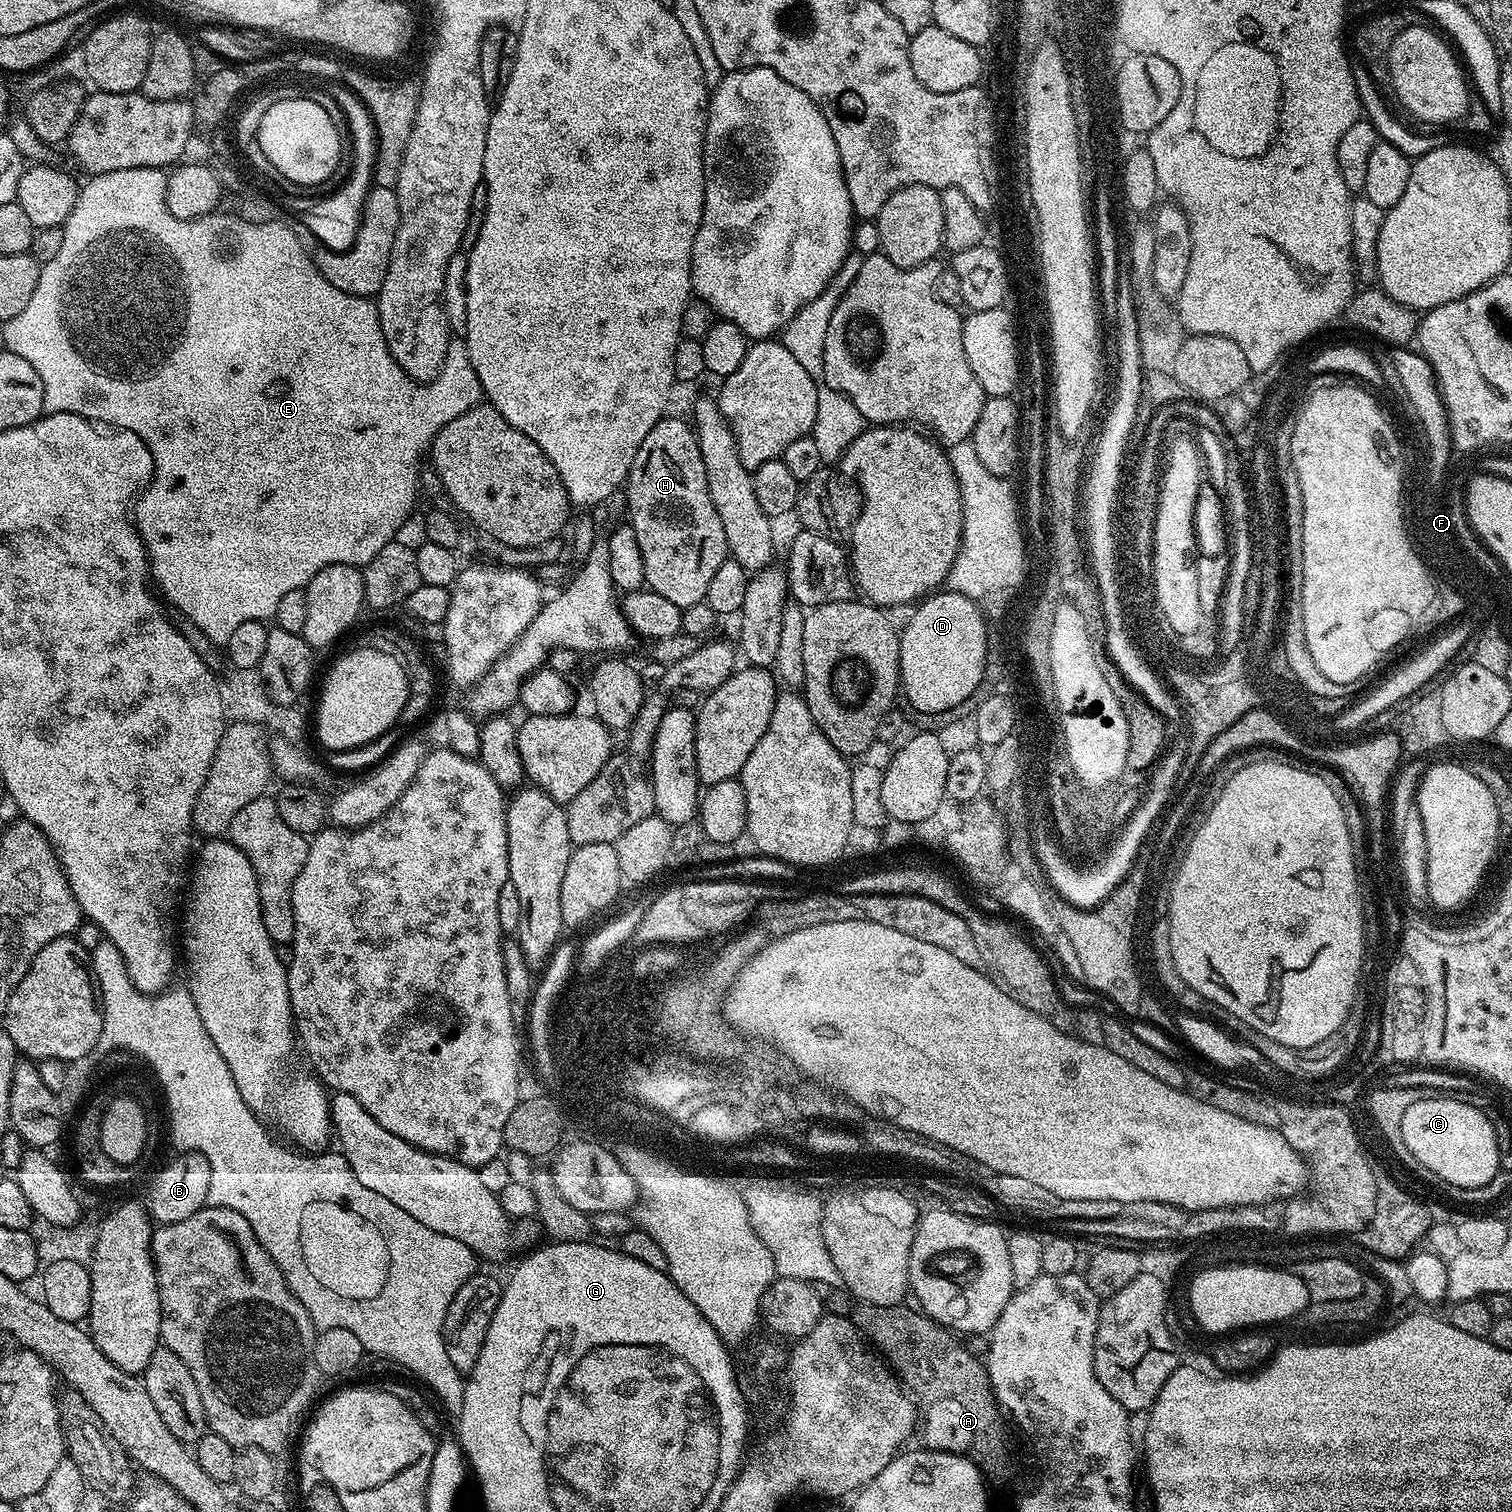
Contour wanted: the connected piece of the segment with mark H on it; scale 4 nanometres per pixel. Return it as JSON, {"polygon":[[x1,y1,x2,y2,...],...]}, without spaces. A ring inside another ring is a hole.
{"polygon":[[665,415,654,430,646,434,642,446,638,446,638,454,634,454,626,481,626,516,638,537,638,550,642,550,645,585,662,594,662,598,674,602,674,606,686,609,704,603,704,595,714,573,724,560,729,559,730,553,726,530,722,530,722,518,718,518,718,510,714,510,714,502,710,498,706,466,702,462,702,450,693,425,687,419,679,420,672,415]]}

